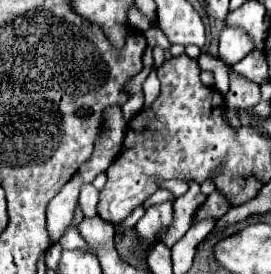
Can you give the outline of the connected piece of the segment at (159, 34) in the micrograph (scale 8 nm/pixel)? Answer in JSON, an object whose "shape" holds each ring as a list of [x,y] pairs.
{"shape":[[[151,26],[148,30],[143,32],[146,38],[147,46],[153,48],[155,46],[160,46],[165,51],[169,50],[170,42],[166,35],[157,26]]]}

